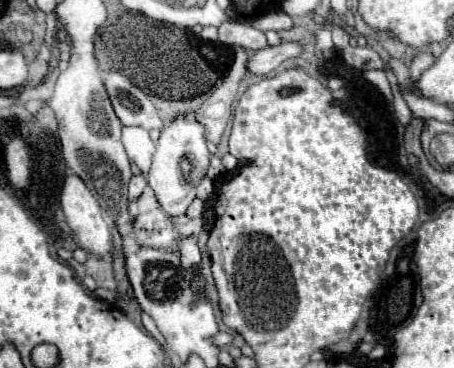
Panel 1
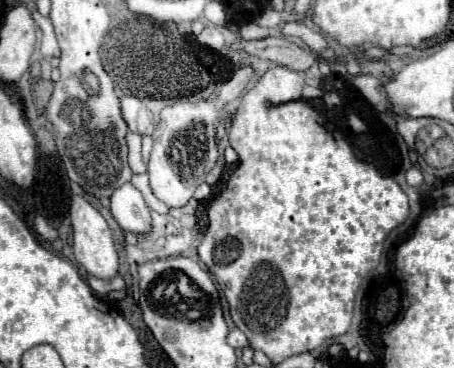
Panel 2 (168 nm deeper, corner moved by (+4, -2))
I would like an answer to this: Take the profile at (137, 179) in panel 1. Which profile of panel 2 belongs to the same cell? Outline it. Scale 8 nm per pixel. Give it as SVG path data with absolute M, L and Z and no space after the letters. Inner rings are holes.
M125 183L113 191L111 215L125 233L143 235L151 231L151 209L131 183Z

